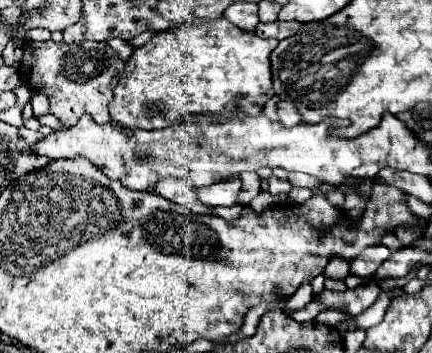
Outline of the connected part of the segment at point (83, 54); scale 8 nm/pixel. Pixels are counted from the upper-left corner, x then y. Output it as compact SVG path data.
M26 43L20 75L32 91L42 91L50 99L50 113L62 123L62 129L70 129L76 121L88 113L96 123L108 123L108 103L114 97L118 75L124 69L124 61L106 43Z

